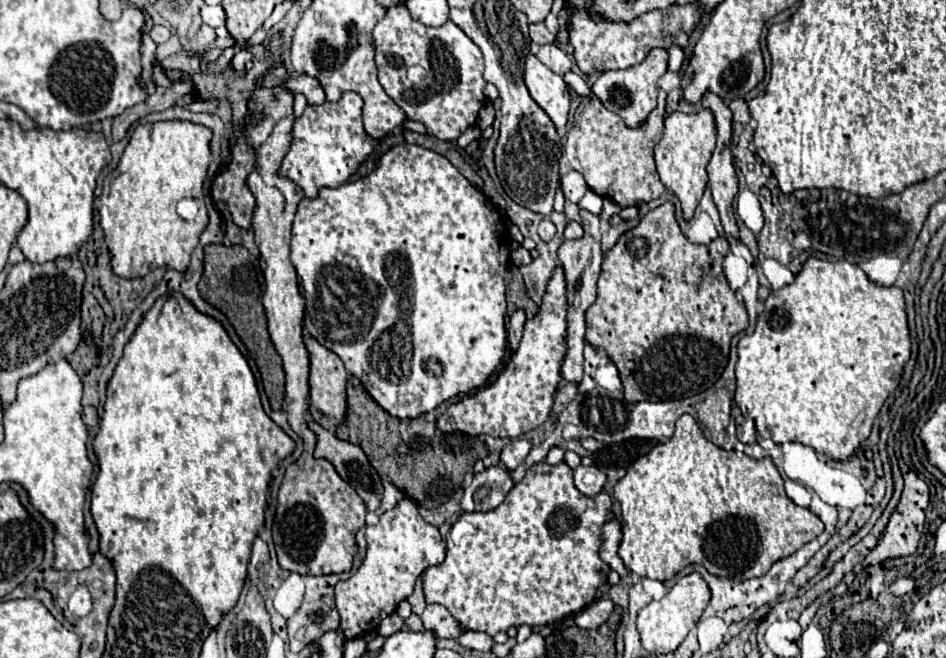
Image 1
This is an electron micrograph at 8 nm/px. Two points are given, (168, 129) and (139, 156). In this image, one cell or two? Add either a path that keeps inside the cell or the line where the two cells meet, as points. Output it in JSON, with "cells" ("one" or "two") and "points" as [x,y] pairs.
{"cells":"one","points":[[158,152],[142,162]]}

